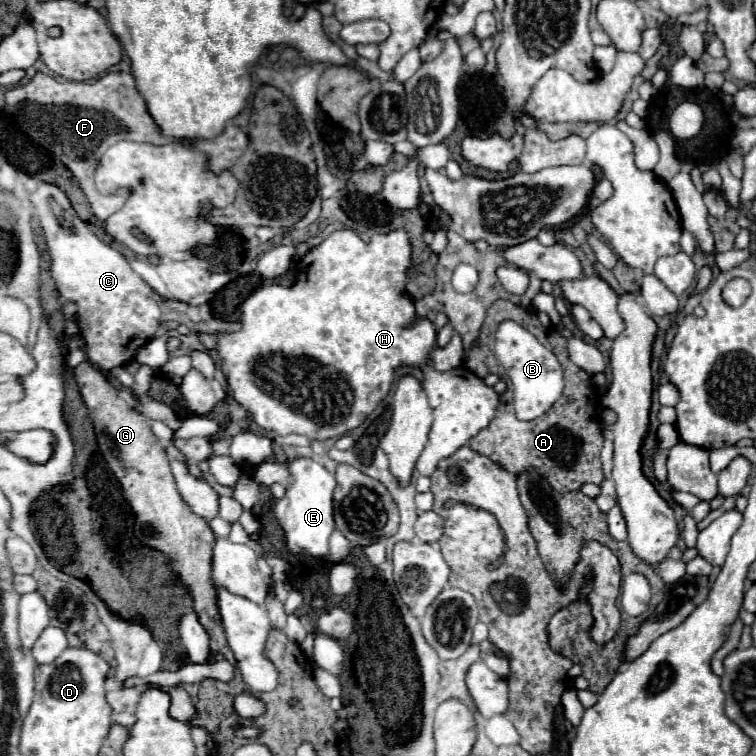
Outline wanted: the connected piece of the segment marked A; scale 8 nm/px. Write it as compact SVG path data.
M584 370L564 372L566 388L558 402L540 418L520 422L512 412L510 390L502 398L502 414L496 414L492 424L478 432L468 446L478 454L488 456L500 468L510 474L522 474L526 470L538 472L550 482L556 492L574 492L582 484L600 484L604 480L600 450L602 450L602 424L600 424L600 394L592 382L592 376Z

